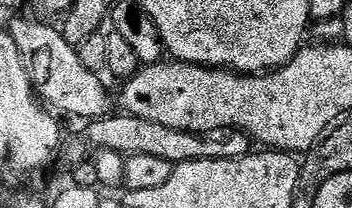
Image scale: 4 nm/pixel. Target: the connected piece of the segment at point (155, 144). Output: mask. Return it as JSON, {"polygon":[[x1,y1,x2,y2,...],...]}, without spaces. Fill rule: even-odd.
{"polygon":[[125,112,111,113,108,118,91,121,86,130,86,138,94,148,111,150,123,156,156,156,179,166,192,160,212,160,213,158,242,158,251,153,252,139,249,134,230,132,225,136,207,136,192,134,168,128,165,124,156,124,152,120,140,120]]}

